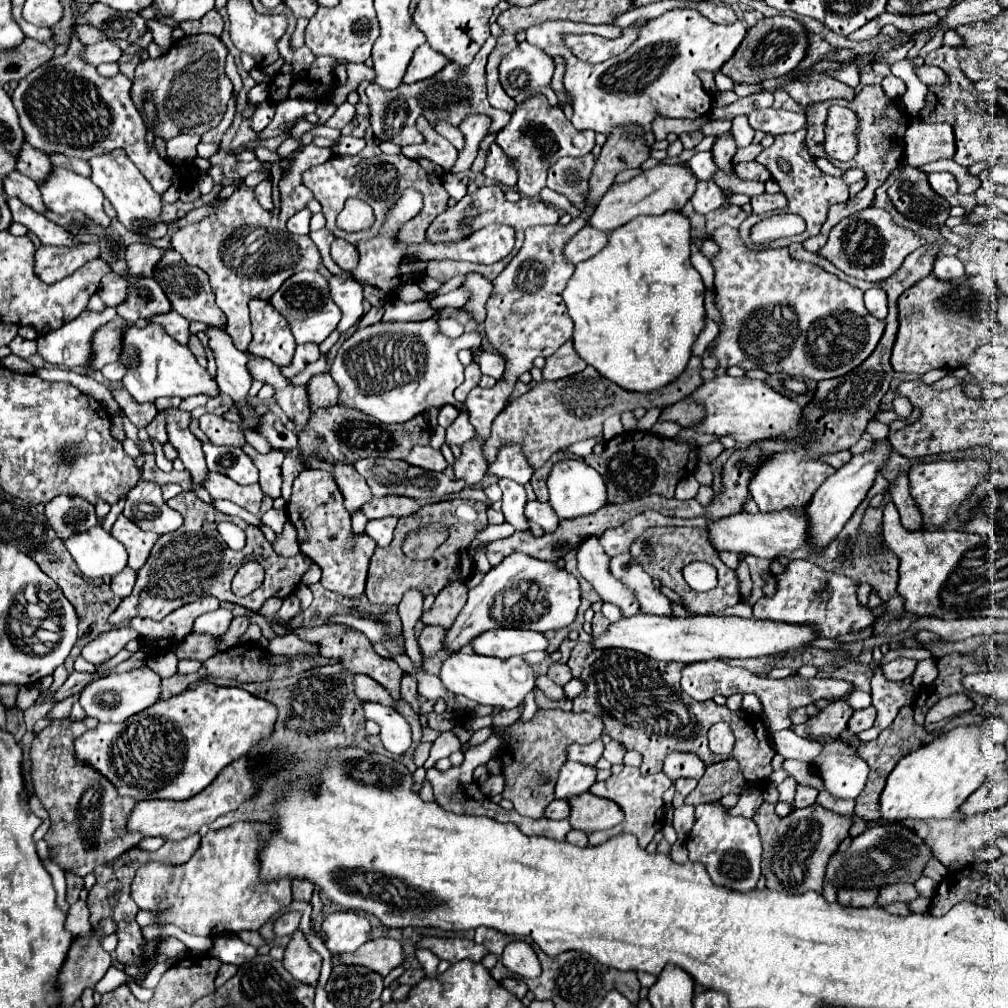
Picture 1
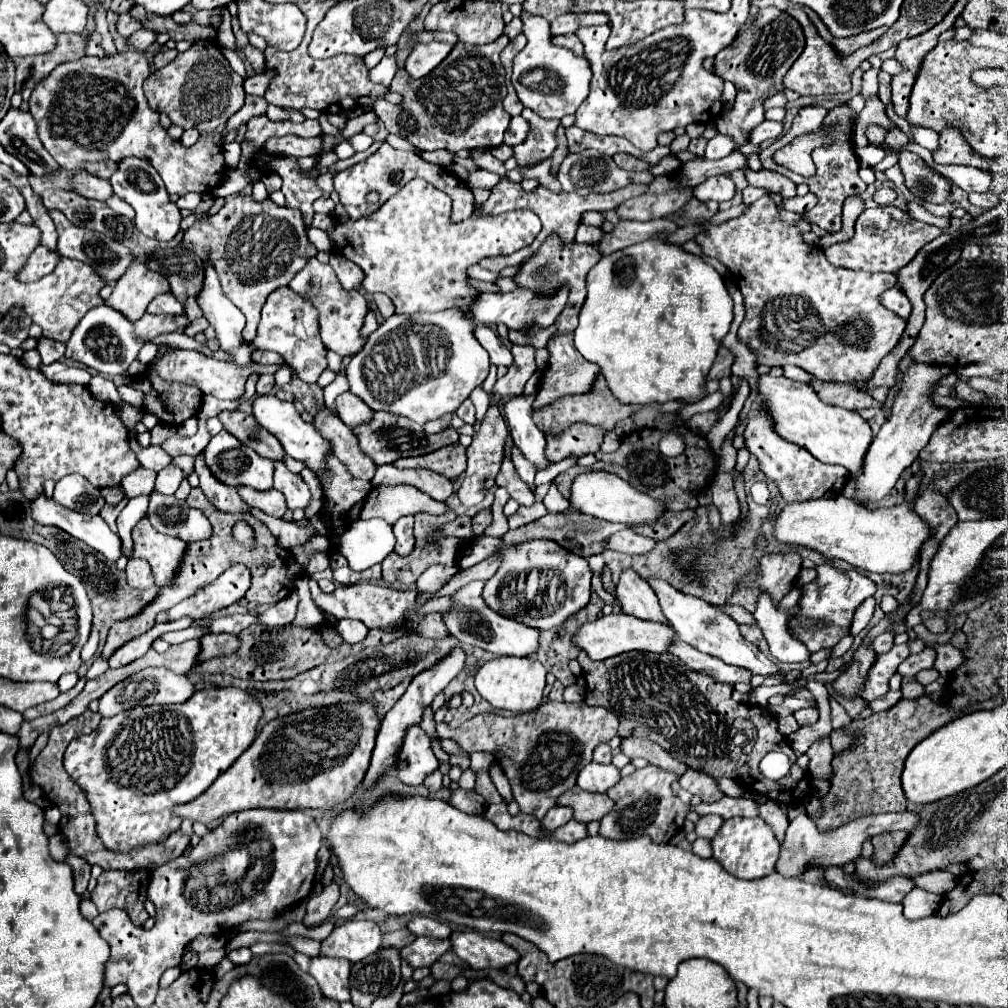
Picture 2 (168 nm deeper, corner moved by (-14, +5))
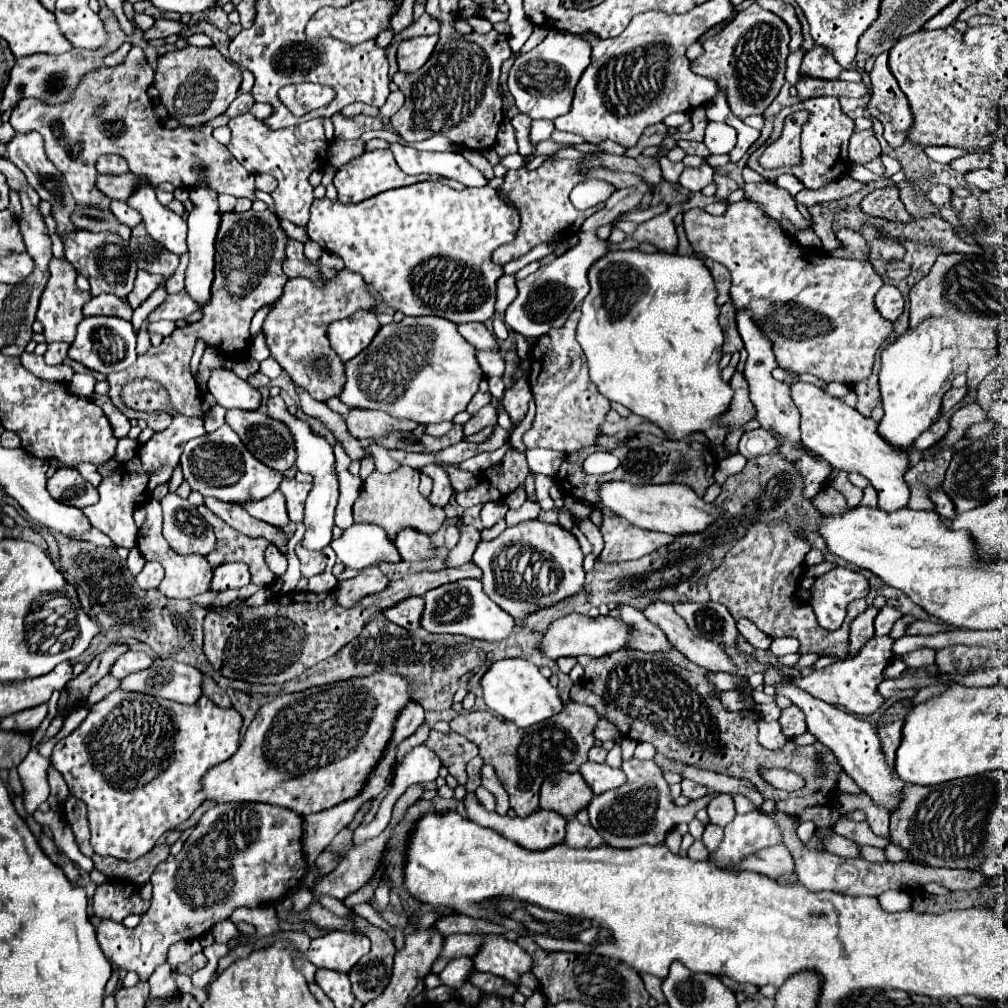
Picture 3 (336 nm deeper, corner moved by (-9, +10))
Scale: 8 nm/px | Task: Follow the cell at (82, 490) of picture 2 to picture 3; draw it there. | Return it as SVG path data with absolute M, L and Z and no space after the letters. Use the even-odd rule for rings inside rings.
M58 468L52 478L48 478L46 490L56 502L66 506L84 508L98 502L98 490L88 480L84 480L74 468Z

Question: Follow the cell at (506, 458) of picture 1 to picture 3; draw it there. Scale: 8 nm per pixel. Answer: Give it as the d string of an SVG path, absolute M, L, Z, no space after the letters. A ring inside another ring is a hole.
M525 359L521 365L524 371L523 376L512 384L506 392L504 392L504 398L502 398L502 404L506 408L506 412L510 414L512 422L520 422L524 420L526 412L528 412L528 402L532 398L532 392L530 392L530 386L528 386L528 374L530 373L531 360Z

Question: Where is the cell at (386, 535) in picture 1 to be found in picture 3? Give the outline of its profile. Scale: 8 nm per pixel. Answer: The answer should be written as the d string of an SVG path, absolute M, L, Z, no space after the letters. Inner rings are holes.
M404 530L396 538L396 548L404 560L430 560L434 556L430 538L426 534L414 534L414 530Z

